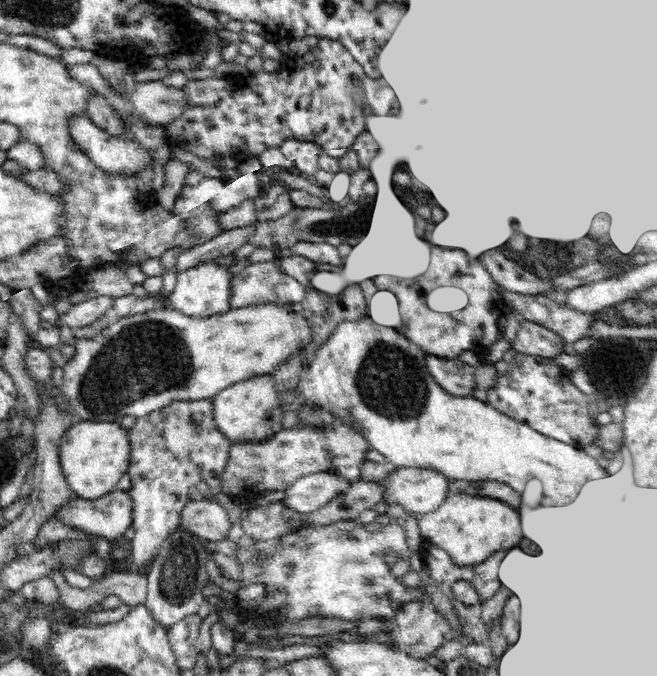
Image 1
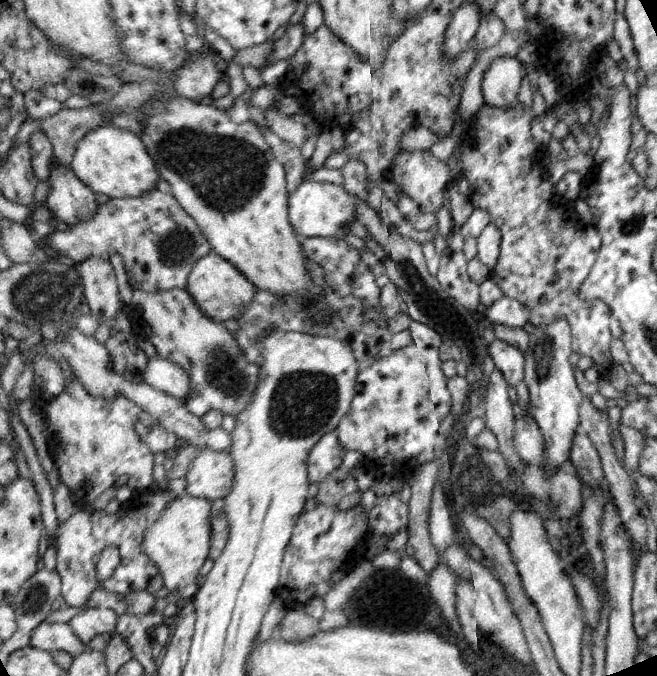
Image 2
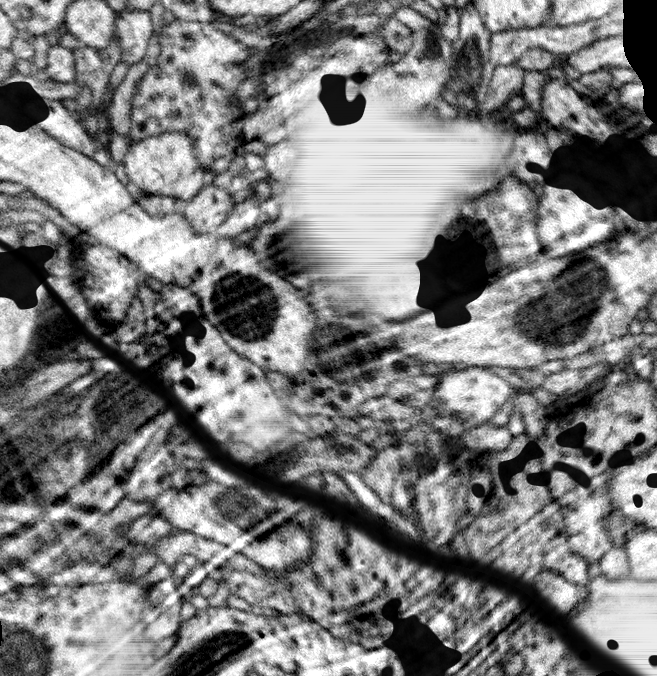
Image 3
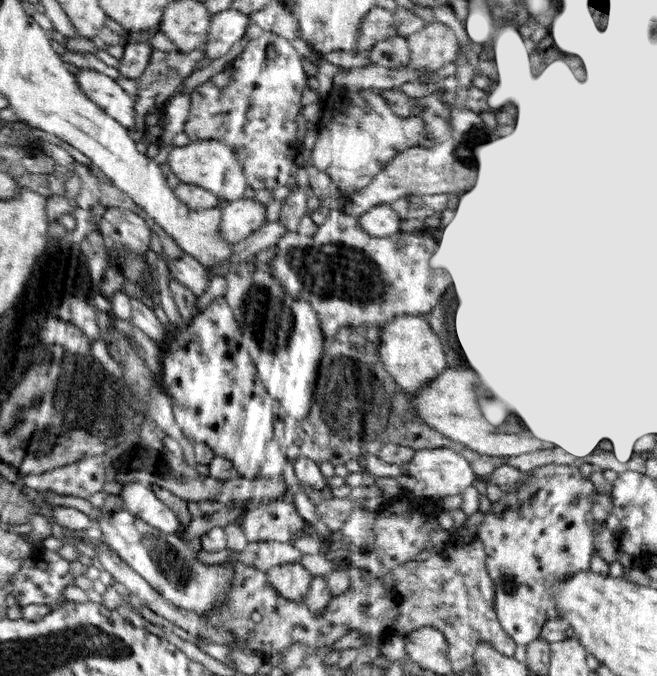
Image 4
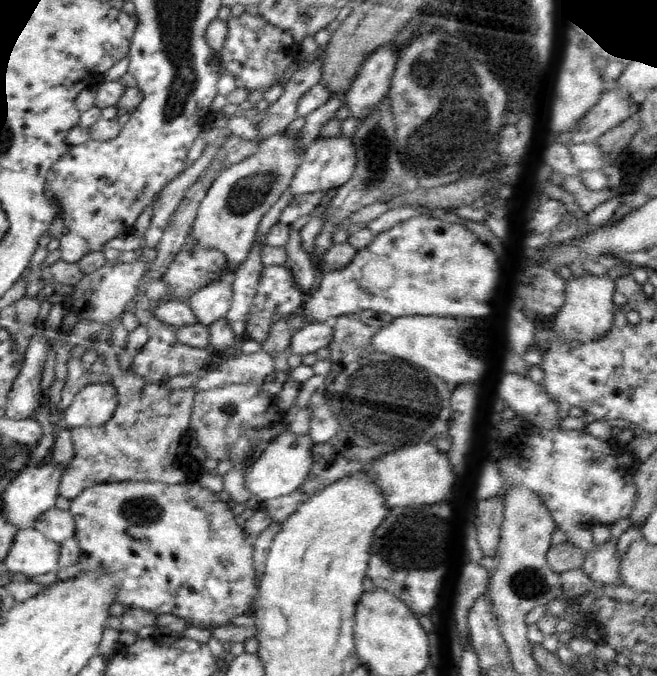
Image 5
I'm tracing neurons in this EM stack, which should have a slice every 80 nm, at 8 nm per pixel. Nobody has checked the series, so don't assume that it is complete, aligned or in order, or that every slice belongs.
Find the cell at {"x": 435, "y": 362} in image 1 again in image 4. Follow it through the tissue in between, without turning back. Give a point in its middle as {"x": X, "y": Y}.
{"x": 190, "y": 271}

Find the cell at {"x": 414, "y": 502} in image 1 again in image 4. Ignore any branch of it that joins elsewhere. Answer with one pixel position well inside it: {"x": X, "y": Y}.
{"x": 239, "y": 218}

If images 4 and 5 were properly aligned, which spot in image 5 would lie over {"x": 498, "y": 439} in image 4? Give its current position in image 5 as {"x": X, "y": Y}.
{"x": 297, "y": 536}

